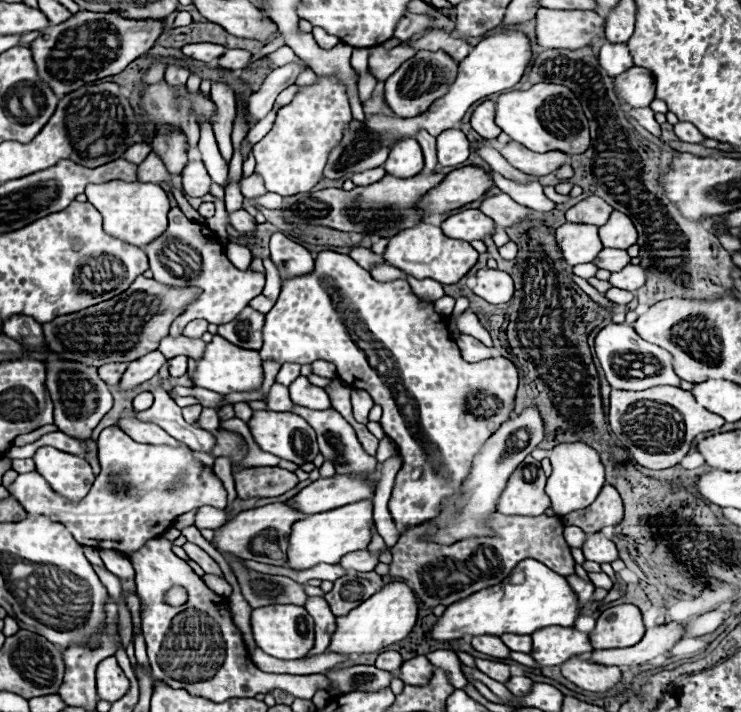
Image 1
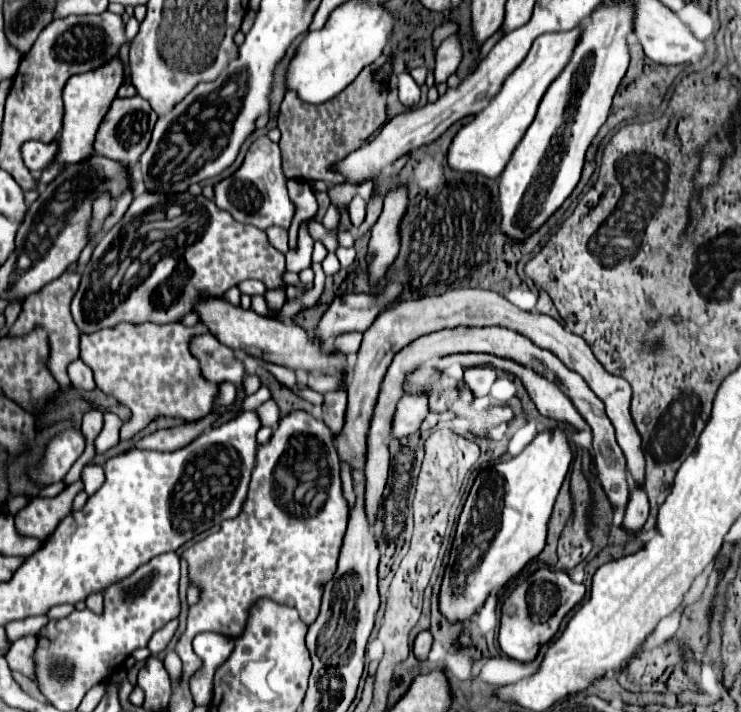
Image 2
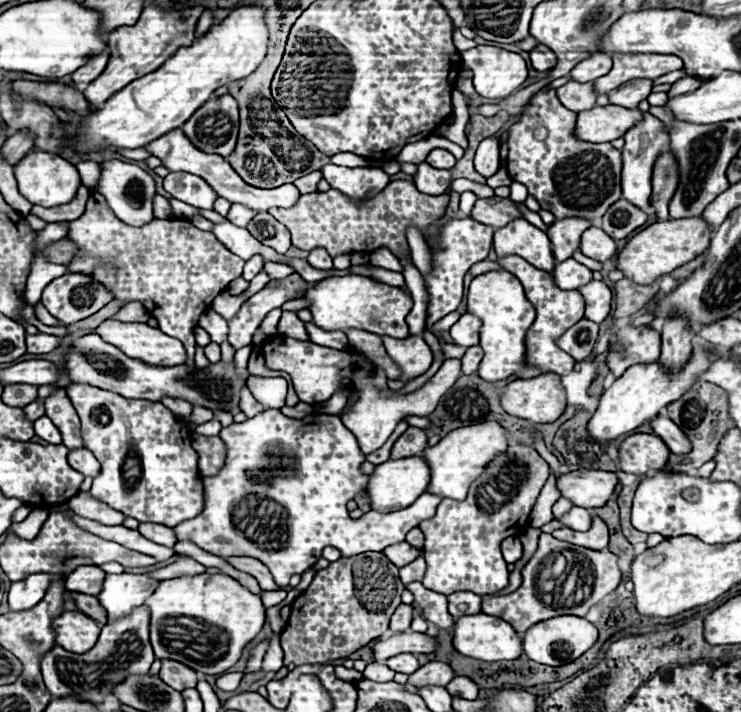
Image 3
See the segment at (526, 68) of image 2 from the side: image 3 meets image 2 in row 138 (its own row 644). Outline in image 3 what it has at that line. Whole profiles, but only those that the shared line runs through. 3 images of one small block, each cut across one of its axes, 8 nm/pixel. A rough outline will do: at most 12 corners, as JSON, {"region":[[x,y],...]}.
{"region":[[488,614],[456,620],[454,648],[482,662],[522,654],[514,628]]}

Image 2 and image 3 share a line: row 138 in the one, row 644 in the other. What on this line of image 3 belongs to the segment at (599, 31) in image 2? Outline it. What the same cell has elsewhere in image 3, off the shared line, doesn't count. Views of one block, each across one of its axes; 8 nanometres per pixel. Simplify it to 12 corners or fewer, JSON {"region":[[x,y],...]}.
{"region":[[578,616],[528,628],[524,654],[564,666],[582,656],[598,630]]}

